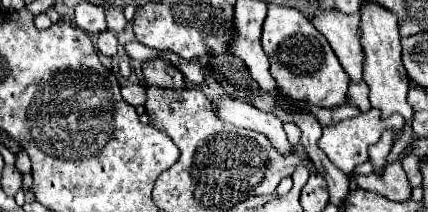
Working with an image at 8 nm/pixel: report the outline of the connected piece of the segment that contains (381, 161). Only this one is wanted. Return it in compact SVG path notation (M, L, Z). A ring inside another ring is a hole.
M386 129L384 131L384 135L380 137L380 141L376 143L376 145L372 145L370 147L370 151L368 151L368 155L370 155L370 163L374 165L374 175L382 175L382 171L386 169L386 159L388 159L388 155L390 155L390 151L392 151L392 147L394 147L394 131L392 129Z

